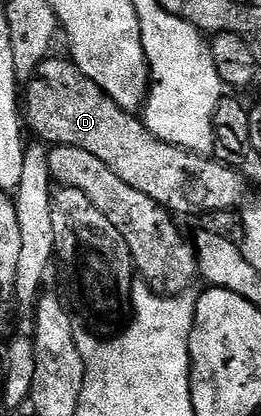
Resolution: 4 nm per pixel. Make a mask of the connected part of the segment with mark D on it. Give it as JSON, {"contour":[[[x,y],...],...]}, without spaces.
{"contour":[[[48,57],[35,70],[35,75],[29,79],[25,86],[25,97],[21,102],[21,110],[25,115],[25,126],[28,131],[36,134],[35,138],[50,144],[52,147],[72,146],[73,148],[85,148],[85,152],[97,156],[101,164],[113,168],[129,188],[137,188],[137,192],[145,192],[149,200],[153,200],[158,206],[163,206],[171,211],[172,215],[196,214],[202,216],[212,214],[218,210],[235,210],[238,202],[243,198],[243,177],[240,171],[224,166],[222,162],[216,162],[214,157],[194,154],[171,142],[163,142],[155,138],[147,131],[147,125],[142,117],[136,116],[128,110],[122,110],[113,99],[105,96],[85,72],[75,67],[75,63],[66,57]]]}

